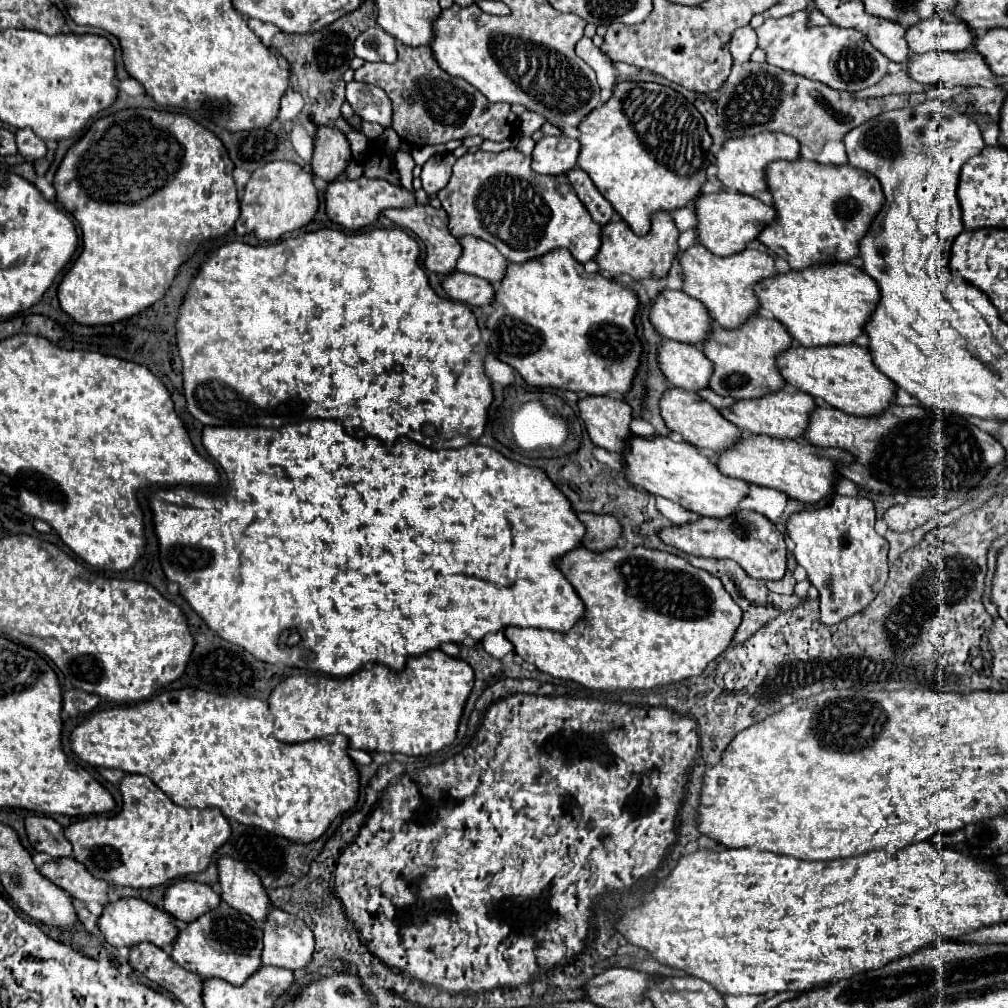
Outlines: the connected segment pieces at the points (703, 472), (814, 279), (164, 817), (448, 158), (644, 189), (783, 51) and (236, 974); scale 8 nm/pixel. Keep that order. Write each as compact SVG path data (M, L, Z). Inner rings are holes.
M632 435L628 443L630 449L626 447L624 453L626 477L634 485L644 487L648 493L672 499L702 517L714 517L714 519L732 517L740 507L740 501L748 495L750 483L720 473L714 461L710 461L706 455L702 455L696 447L692 447L686 441L674 441L670 437L660 435L650 439Z
M834 263L764 279L756 285L756 297L760 301L758 313L780 321L804 347L850 345L864 335L864 327L880 301L880 287L864 269Z
M126 775L120 781L120 791L124 805L116 815L96 815L66 827L66 837L74 847L74 859L84 863L94 877L104 879L110 885L152 889L176 877L202 873L208 869L214 853L228 841L232 827L220 809L184 809L172 803L164 791L144 775Z
M448 151L432 155L432 157L424 163L422 175L420 175L424 191L430 193L430 195L434 195L434 193L438 193L440 189L444 189L444 187L448 185L450 175L452 175L454 163L456 163L456 157L454 157L452 153L448 153Z
M620 81L614 87L612 99L596 107L578 129L582 131L578 139L582 145L578 167L590 175L598 191L612 203L636 235L648 233L648 219L652 219L656 211L676 211L700 197L700 187L706 183L706 169L712 165L712 137L708 135L708 127L700 111L696 111L696 107L672 87L642 81ZM642 139L654 139L654 157Z
M808 11L772 19L768 17L758 33L758 47L766 51L766 61L780 69L798 73L802 77L822 81L838 91L860 91L876 85L886 73L890 59L860 35L856 29L842 29L836 25L812 27L808 25Z
M220 903L218 909L208 911L194 923L188 923L184 931L180 931L174 941L172 959L202 977L218 977L232 985L242 985L256 969L260 969L260 951L262 951L262 933L264 923L254 921L250 915L244 915L226 903Z

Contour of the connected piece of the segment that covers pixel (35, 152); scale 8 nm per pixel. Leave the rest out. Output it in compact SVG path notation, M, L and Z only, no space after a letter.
M18 129L16 131L16 145L18 145L18 153L22 157L28 157L32 161L42 159L46 155L46 145L40 137L36 137L32 133L32 129Z

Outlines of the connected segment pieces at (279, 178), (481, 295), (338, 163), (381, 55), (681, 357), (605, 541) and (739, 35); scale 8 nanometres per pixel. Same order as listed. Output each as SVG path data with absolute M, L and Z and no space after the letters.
M272 161L256 169L246 185L246 193L240 201L240 219L236 221L236 233L240 237L254 235L260 241L276 241L286 233L304 229L318 213L318 189L314 175L306 173L300 165L290 161Z
M460 271L448 275L442 281L442 287L452 299L466 303L470 307L486 307L486 305L492 305L492 299L496 299L496 291L492 283Z
M320 127L316 133L316 147L314 147L314 161L312 169L314 175L336 181L346 175L346 167L352 161L352 149L342 131L336 127Z
M382 27L366 29L356 41L354 41L354 53L356 57L364 61L384 61L384 63L396 63L396 39L392 39Z
M666 339L662 341L658 361L662 373L674 387L686 391L702 391L710 387L708 379L712 377L712 361L702 349Z
M580 513L580 521L588 529L584 537L584 547L588 547L590 551L606 551L606 549L616 547L618 537L622 535L622 527L616 517Z
M750 25L740 27L730 43L730 53L734 57L734 61L748 61L750 55L754 51L754 29Z

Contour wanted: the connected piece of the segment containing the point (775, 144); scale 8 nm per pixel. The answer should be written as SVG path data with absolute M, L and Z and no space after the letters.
M758 133L750 137L730 139L716 155L718 179L726 185L726 189L738 189L740 193L754 195L758 191L768 191L768 181L766 181L768 163L796 161L796 159L800 159L800 141L786 133Z

